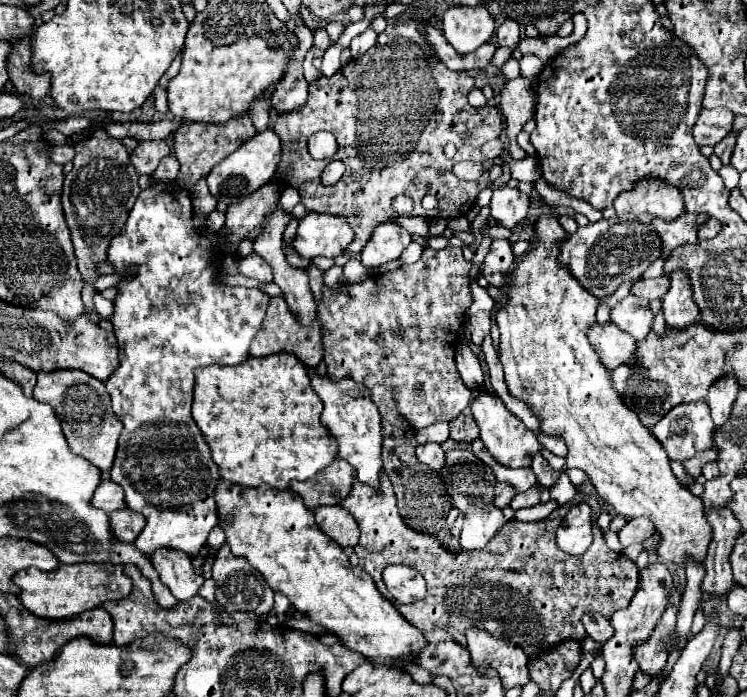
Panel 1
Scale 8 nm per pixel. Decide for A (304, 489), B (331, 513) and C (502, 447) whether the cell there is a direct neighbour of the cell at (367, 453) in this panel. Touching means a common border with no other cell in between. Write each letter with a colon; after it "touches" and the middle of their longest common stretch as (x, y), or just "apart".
A: touches (349, 464)
B: apart
C: apart

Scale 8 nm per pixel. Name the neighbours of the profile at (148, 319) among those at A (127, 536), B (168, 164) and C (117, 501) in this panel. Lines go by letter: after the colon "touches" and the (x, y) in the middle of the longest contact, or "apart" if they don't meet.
A: touches (139, 514)
B: touches (162, 182)
C: touches (121, 488)

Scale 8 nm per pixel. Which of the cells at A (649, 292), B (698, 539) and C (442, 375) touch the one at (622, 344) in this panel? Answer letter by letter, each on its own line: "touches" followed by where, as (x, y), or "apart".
A: apart
B: touches (595, 350)
C: apart

